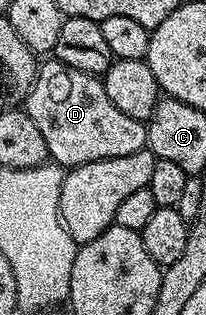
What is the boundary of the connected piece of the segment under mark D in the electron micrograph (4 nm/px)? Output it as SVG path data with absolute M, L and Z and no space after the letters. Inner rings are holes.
M56 59L40 62L31 91L24 99L23 110L39 127L49 157L61 167L95 163L95 159L119 159L119 155L135 155L135 151L147 145L146 122L123 115L123 111L107 99L105 82L100 76L75 71L75 67L67 67Z

